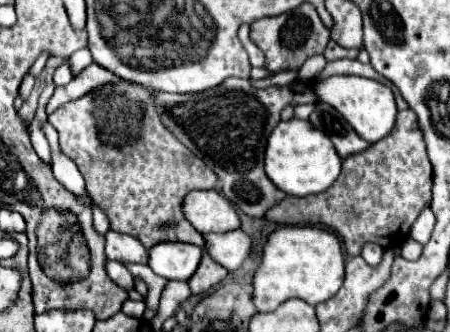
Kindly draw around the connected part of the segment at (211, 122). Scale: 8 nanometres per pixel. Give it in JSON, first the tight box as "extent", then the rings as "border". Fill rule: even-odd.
{"extent":[151,60,407,218],"border":[[[359,60],[327,62],[325,70],[315,80],[295,80],[287,86],[255,88],[249,80],[227,78],[221,86],[213,90],[205,90],[201,94],[153,92],[151,98],[161,118],[161,124],[217,174],[223,194],[247,216],[263,218],[265,210],[269,210],[271,206],[275,206],[285,198],[285,194],[273,186],[273,182],[267,178],[263,170],[263,150],[267,138],[271,130],[279,124],[279,114],[285,106],[317,102],[319,100],[315,96],[317,80],[325,80],[335,74],[355,74],[383,84],[387,82],[387,86],[395,94],[397,108],[407,110],[407,102],[403,100],[399,90],[387,78],[377,74],[371,64],[361,64]]]}

